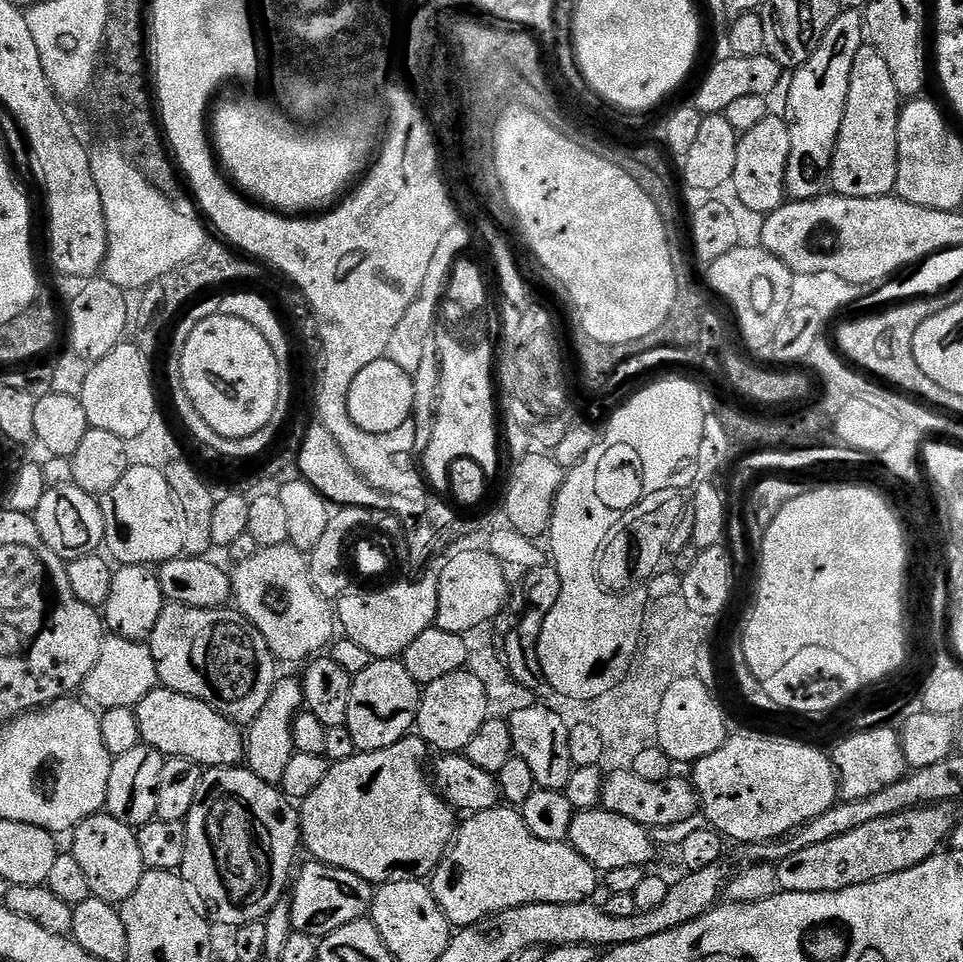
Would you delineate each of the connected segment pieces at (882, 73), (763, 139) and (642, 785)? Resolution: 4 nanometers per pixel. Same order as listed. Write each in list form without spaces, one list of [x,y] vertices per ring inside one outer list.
[[[871,46],[860,48],[850,70],[850,90],[842,118],[842,130],[838,134],[836,150],[832,154],[830,188],[835,195],[846,198],[878,198],[896,192],[898,118],[901,107],[902,97],[894,86],[894,78],[890,78],[890,66],[886,66],[886,58],[882,58],[882,54],[878,54],[878,50]]]
[[[770,114],[754,130],[740,136],[738,162],[734,166],[731,187],[752,212],[767,214],[786,200],[786,174],[790,162],[790,130],[783,115]]]
[[[618,768],[605,775],[600,803],[607,812],[622,814],[649,830],[684,824],[701,811],[700,796],[687,775],[673,774],[662,782],[650,782],[647,778],[638,778],[631,768]]]

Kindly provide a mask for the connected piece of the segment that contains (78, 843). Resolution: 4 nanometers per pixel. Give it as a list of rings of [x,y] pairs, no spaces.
[[[97,814],[83,820],[71,833],[70,839],[70,854],[78,858],[90,881],[92,895],[119,906],[134,894],[134,890],[138,890],[138,882],[142,882],[146,869],[138,850],[138,838],[128,824],[107,814]]]

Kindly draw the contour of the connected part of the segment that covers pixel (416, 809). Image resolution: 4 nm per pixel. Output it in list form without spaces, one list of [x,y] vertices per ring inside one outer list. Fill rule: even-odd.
[[[409,734],[403,736],[398,742],[394,742],[394,746],[386,746],[382,750],[374,750],[373,752],[357,752],[356,755],[350,758],[335,761],[329,767],[326,778],[322,778],[318,790],[314,790],[314,794],[307,796],[298,808],[302,844],[305,849],[308,847],[308,852],[312,855],[309,857],[321,864],[329,864],[335,868],[350,870],[350,874],[358,874],[358,878],[362,878],[367,884],[373,886],[389,884],[390,882],[402,882],[403,880],[427,881],[440,865],[440,859],[444,857],[445,852],[452,847],[453,839],[458,831],[457,813],[452,805],[440,795],[429,772],[430,760],[428,764],[428,755],[430,755],[430,749],[427,742],[419,734]]]

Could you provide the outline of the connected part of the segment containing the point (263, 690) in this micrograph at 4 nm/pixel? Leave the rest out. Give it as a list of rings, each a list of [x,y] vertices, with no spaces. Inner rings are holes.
[[[165,603],[150,647],[163,687],[198,698],[241,726],[251,724],[258,710],[266,706],[278,679],[278,664],[270,646],[266,646],[266,638],[239,610],[228,606],[196,609]]]

